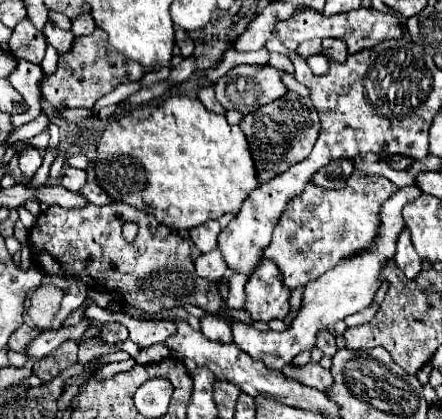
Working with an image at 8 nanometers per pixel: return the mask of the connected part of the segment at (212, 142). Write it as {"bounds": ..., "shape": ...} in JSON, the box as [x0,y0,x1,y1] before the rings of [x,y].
{"bounds":[92,95,260,231],"shape":[[[178,95],[168,97],[158,105],[120,113],[112,119],[96,141],[96,159],[92,169],[96,171],[96,183],[106,191],[106,195],[110,195],[110,199],[152,213],[158,223],[172,231],[188,231],[210,219],[220,219],[224,213],[236,215],[248,193],[260,185],[256,181],[254,161],[242,129],[230,125],[224,115],[208,111],[198,99]]]}

